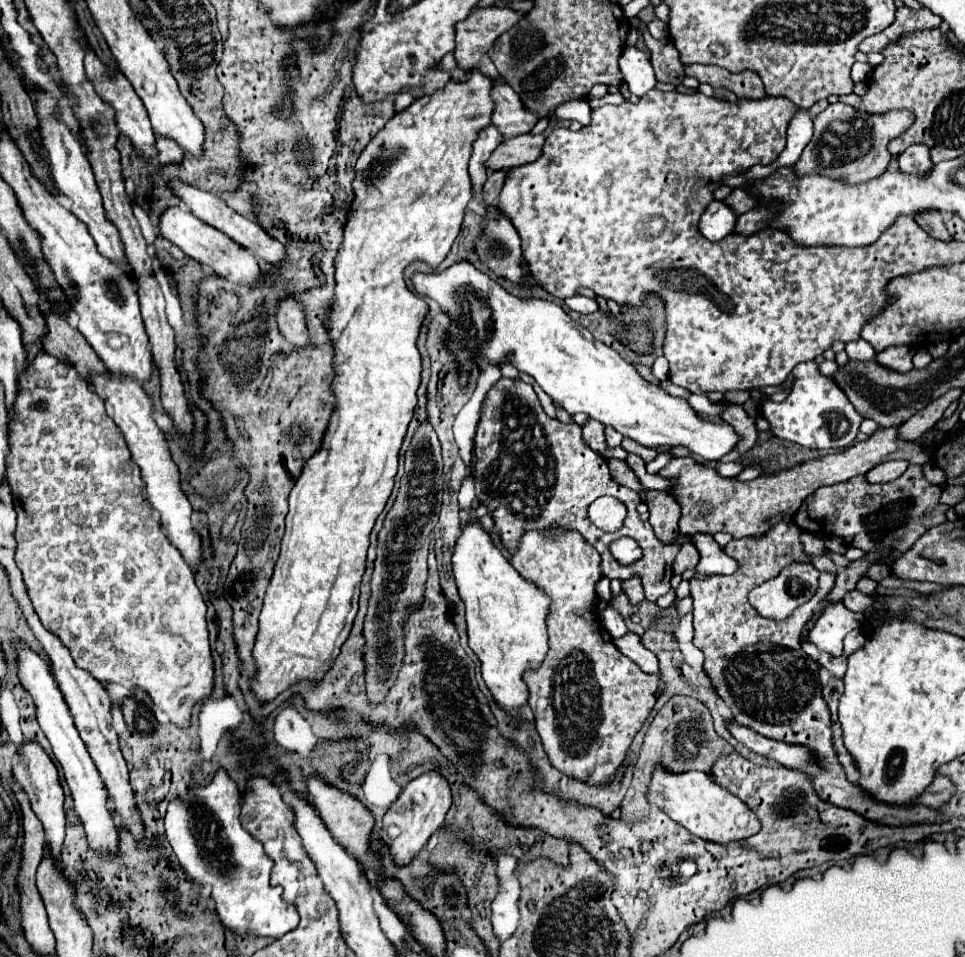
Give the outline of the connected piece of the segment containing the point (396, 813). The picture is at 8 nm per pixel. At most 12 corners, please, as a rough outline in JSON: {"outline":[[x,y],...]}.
{"outline":[[439,770],[407,784],[381,838],[397,864],[441,828],[451,788]]}

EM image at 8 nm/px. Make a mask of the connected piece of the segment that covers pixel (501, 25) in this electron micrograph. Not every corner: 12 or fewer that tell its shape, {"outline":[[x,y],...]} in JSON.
{"outline":[[475,8],[457,24],[455,60],[471,70],[525,14]]}

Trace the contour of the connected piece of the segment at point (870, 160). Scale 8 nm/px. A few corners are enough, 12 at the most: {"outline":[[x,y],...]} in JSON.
{"outline":[[843,102],[817,114],[795,164],[863,184],[891,162],[887,142],[913,114],[885,116]]}

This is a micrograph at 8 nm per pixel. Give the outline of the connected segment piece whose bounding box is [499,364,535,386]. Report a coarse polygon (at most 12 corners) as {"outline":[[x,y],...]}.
{"outline":[[501,364],[503,378],[523,380],[527,384],[535,384],[535,380],[511,364]]}

